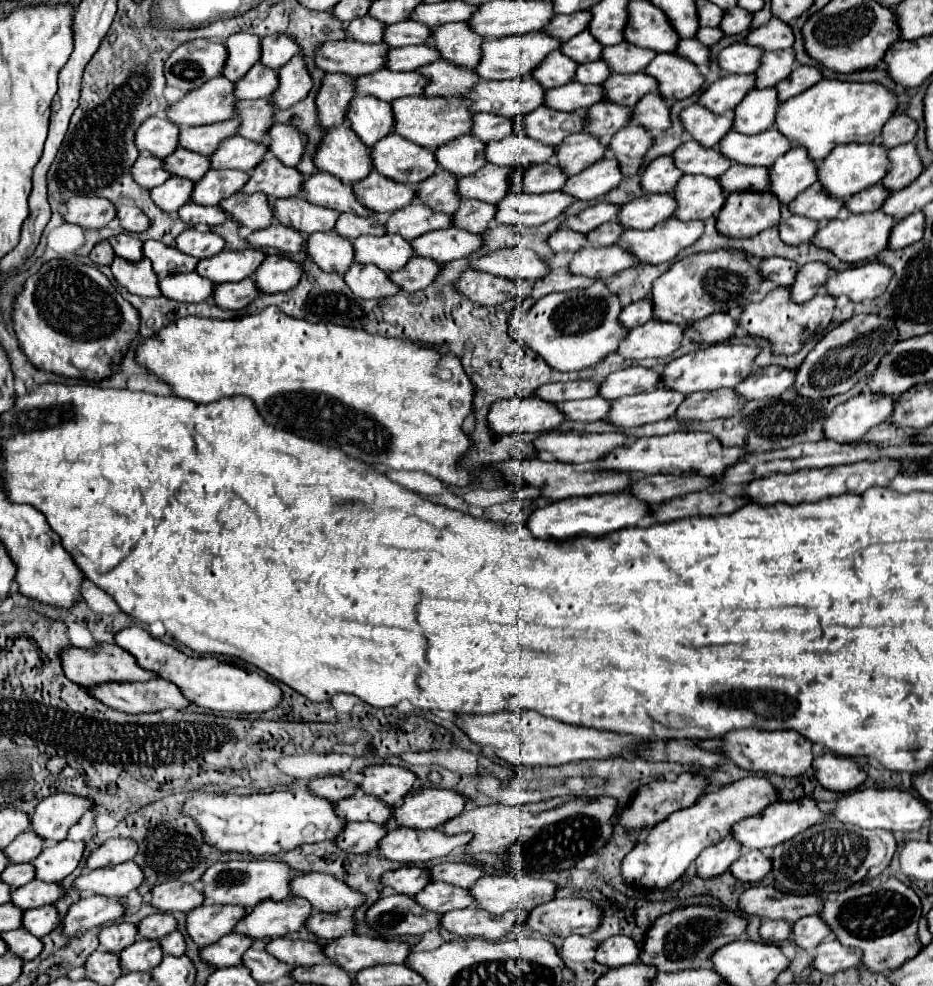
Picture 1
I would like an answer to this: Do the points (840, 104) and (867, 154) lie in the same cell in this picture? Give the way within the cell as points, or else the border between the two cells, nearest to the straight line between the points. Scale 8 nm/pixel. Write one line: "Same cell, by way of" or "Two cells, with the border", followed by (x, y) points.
Two cells, with the border (818, 163), (826, 159), (836, 147), (850, 143), (870, 144), (880, 141)

